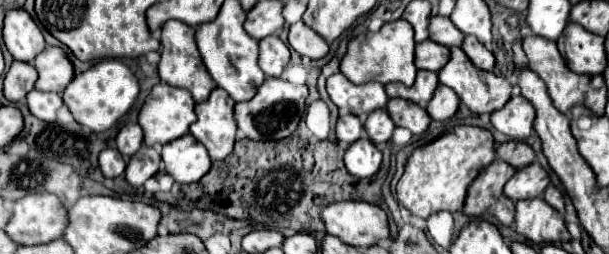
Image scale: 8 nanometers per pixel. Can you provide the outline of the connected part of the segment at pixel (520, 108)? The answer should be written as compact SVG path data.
M511 97L509 103L491 113L491 123L497 131L513 141L525 141L533 133L535 109L525 97Z

